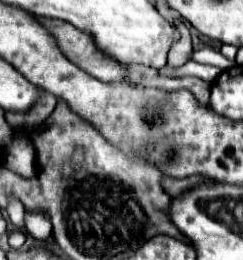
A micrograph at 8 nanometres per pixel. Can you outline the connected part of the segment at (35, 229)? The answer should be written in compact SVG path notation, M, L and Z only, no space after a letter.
M26 213L26 229L28 229L32 239L46 241L50 237L52 225L50 225L50 221L44 215L36 215L36 213L30 215L30 213Z

